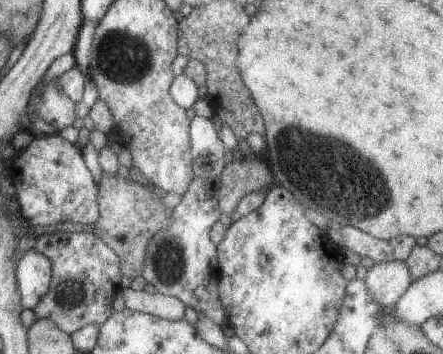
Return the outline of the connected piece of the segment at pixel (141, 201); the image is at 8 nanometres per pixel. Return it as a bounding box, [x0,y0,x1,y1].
[93,173,171,280]

